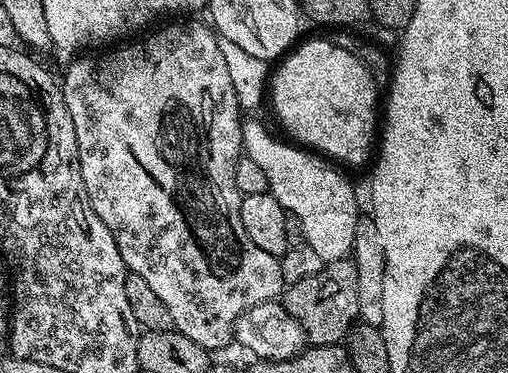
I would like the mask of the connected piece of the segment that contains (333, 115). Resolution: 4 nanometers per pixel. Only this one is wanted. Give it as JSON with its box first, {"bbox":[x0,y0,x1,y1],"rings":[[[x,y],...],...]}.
{"bbox":[271,39,379,164],"rings":[[[309,39],[303,43],[290,50],[280,60],[281,68],[271,75],[271,103],[273,99],[278,121],[298,144],[330,160],[338,159],[333,160],[338,164],[368,164],[379,131],[378,80],[340,42]]]}

